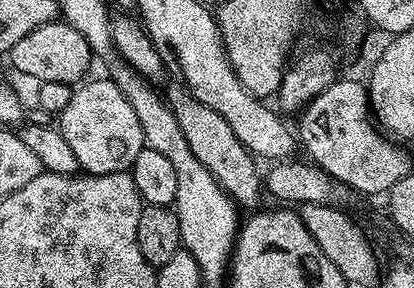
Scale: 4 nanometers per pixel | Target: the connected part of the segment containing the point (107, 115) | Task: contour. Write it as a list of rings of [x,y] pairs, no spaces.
[[[89,78],[80,86],[74,87],[71,102],[67,102],[65,109],[59,113],[59,127],[63,138],[67,138],[67,143],[75,154],[78,169],[90,176],[129,172],[139,152],[147,147],[143,126],[139,124],[139,117],[131,108],[131,102],[123,98],[123,90],[119,90],[119,86],[115,86],[115,82],[108,78],[102,80]]]

